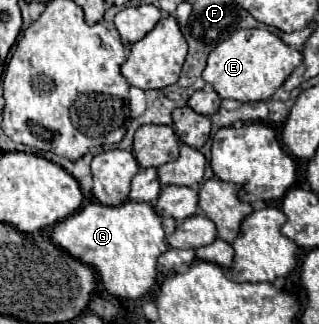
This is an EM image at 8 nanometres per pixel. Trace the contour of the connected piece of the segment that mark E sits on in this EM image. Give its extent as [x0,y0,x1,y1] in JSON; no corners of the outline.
[203,29,303,103]

